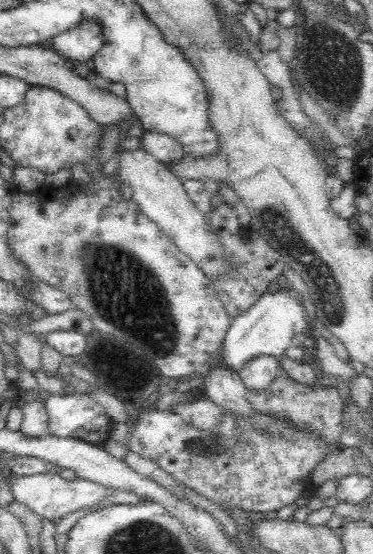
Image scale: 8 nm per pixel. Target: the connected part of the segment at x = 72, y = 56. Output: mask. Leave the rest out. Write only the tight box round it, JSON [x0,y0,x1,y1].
[53,18,103,66]

